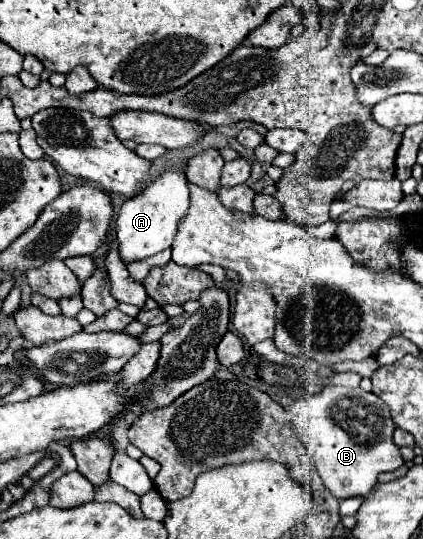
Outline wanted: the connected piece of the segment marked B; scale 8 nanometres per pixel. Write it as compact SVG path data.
M327 385L319 395L297 399L289 411L299 439L315 457L323 485L335 499L369 497L379 473L403 465L399 447L393 441L395 423L387 405L375 393Z

